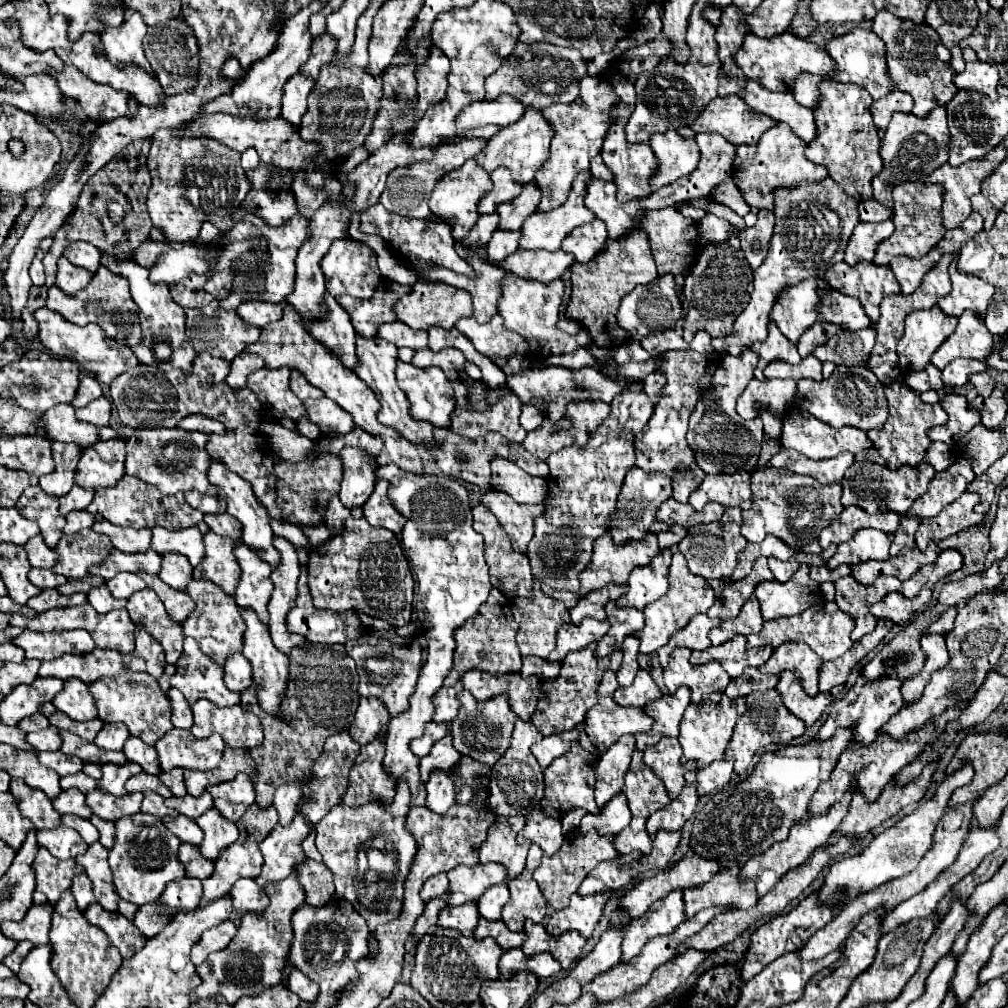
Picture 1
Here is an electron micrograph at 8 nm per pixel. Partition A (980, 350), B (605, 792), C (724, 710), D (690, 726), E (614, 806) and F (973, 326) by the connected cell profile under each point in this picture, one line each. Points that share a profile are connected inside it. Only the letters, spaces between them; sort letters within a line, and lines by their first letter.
A F
B
C D
E

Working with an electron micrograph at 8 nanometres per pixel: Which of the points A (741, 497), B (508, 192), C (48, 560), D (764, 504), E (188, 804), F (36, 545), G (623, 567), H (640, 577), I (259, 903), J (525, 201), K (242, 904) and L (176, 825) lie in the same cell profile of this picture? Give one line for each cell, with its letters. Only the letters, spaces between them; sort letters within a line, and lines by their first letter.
A
B
C F
D
E
G
H
I K
J
L

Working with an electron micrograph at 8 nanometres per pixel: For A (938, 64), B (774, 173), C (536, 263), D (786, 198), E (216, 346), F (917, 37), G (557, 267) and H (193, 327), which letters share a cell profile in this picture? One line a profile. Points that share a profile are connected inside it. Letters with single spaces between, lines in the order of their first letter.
A F
B
C G
D
E H

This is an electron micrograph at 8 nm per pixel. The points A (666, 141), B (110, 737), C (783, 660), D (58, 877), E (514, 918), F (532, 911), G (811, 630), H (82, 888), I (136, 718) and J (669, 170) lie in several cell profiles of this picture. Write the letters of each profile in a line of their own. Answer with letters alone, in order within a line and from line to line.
A J
B
C
D
E F
G
H
I

